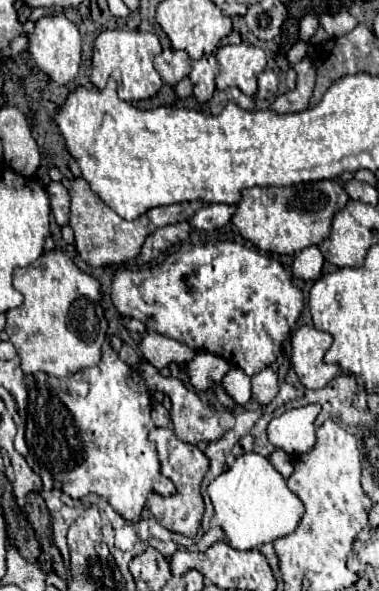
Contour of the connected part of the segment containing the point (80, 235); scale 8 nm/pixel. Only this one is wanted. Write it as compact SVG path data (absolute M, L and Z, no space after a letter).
M80 177L72 181L72 217L70 217L70 227L74 229L76 235L76 251L78 255L92 267L106 267L106 265L118 265L118 263L128 263L134 261L140 253L140 247L144 239L154 233L160 227L174 225L180 221L186 221L196 213L202 203L176 203L176 205L164 205L164 207L154 207L146 211L142 217L136 221L126 221L120 215L116 215L92 189L90 185Z

